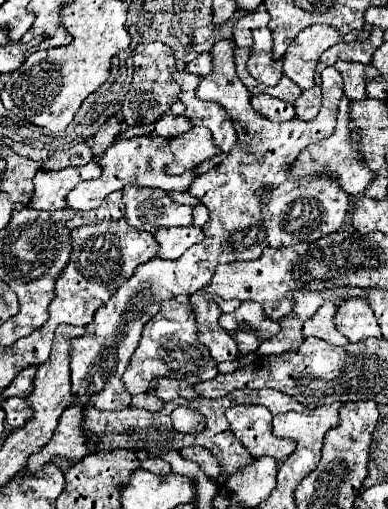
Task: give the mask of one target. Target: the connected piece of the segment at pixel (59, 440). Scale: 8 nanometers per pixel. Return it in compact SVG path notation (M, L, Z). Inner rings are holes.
M77 404L77 406L69 406L61 414L59 426L53 432L53 438L49 440L49 444L45 444L41 452L29 456L29 462L25 468L29 474L39 472L45 464L53 460L67 460L71 466L77 460L81 460L85 454L89 454L89 448L85 446L85 438L81 434L83 432L81 410L83 410L83 404Z

